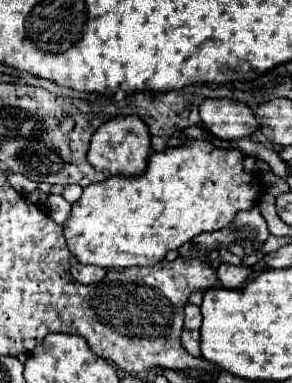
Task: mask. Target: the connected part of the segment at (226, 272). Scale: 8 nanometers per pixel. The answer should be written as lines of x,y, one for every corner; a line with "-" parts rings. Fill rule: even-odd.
221,264
217,268
217,276
223,284
223,288
239,288
243,286
253,274
251,266
233,266
233,264

